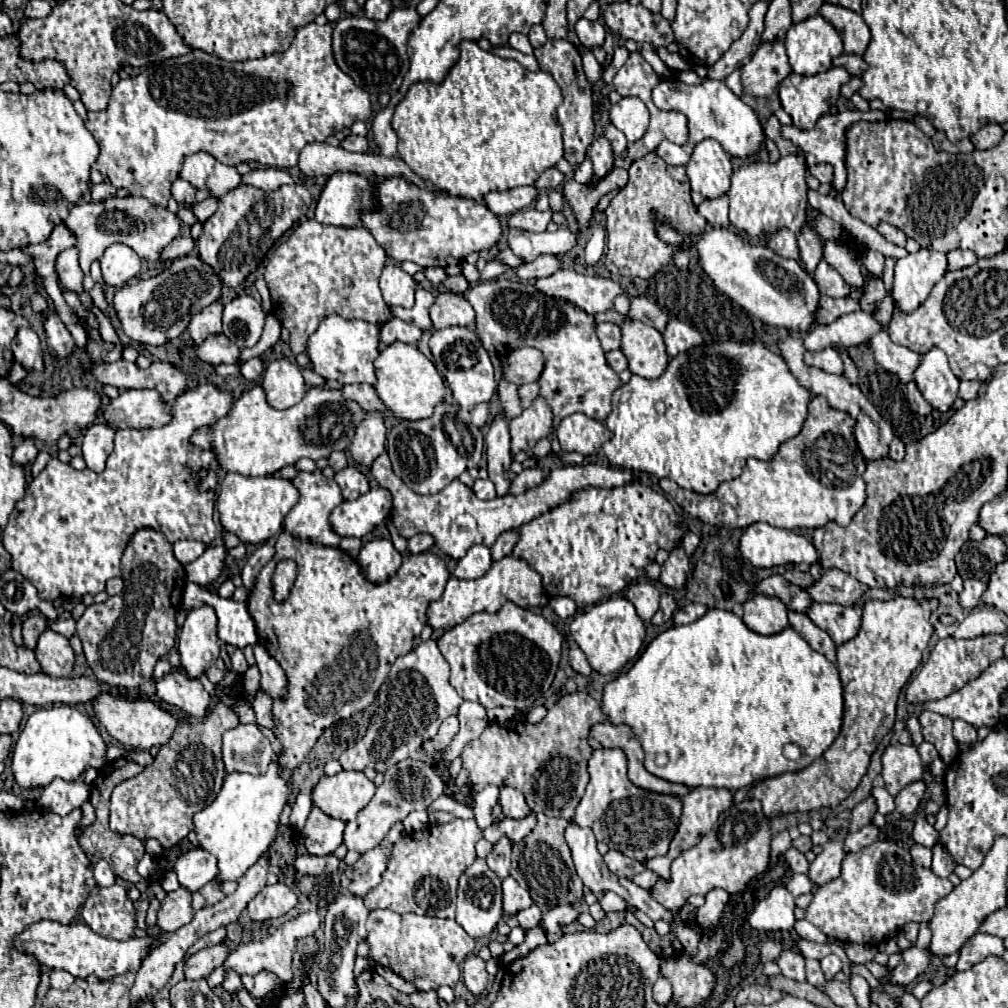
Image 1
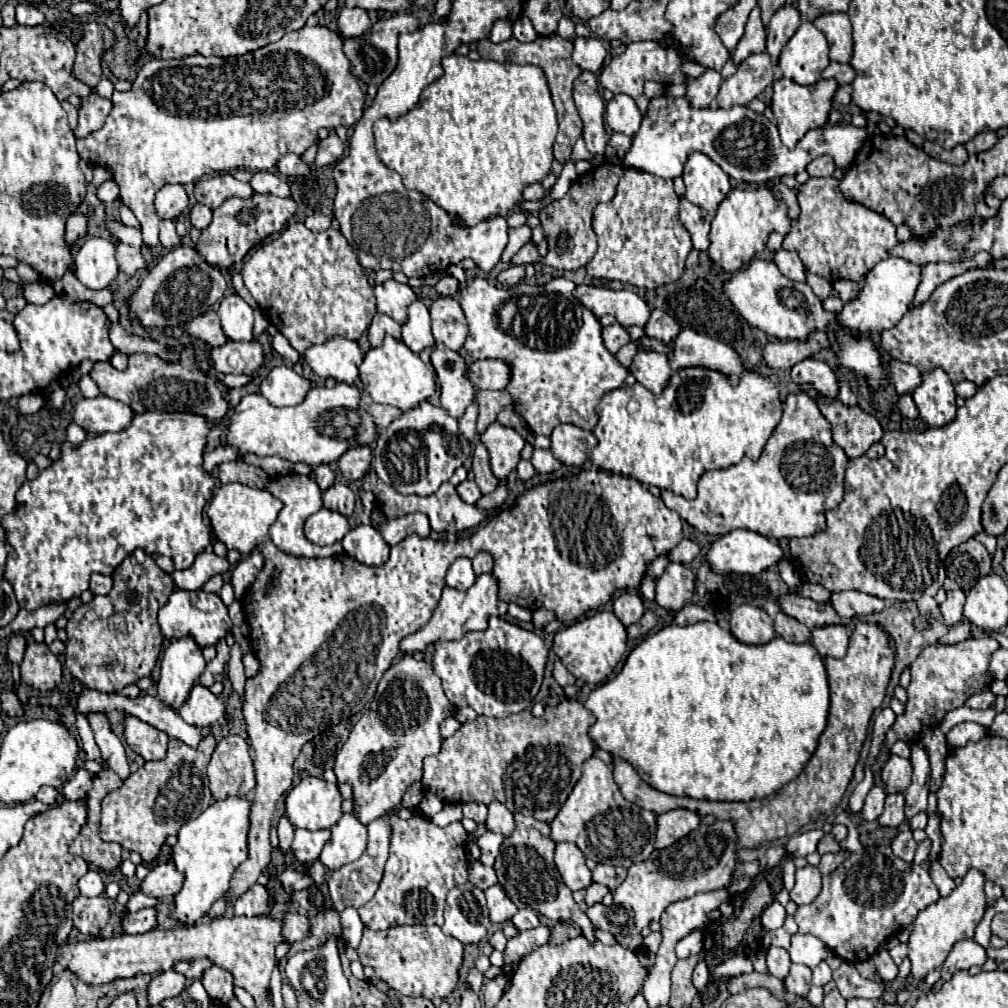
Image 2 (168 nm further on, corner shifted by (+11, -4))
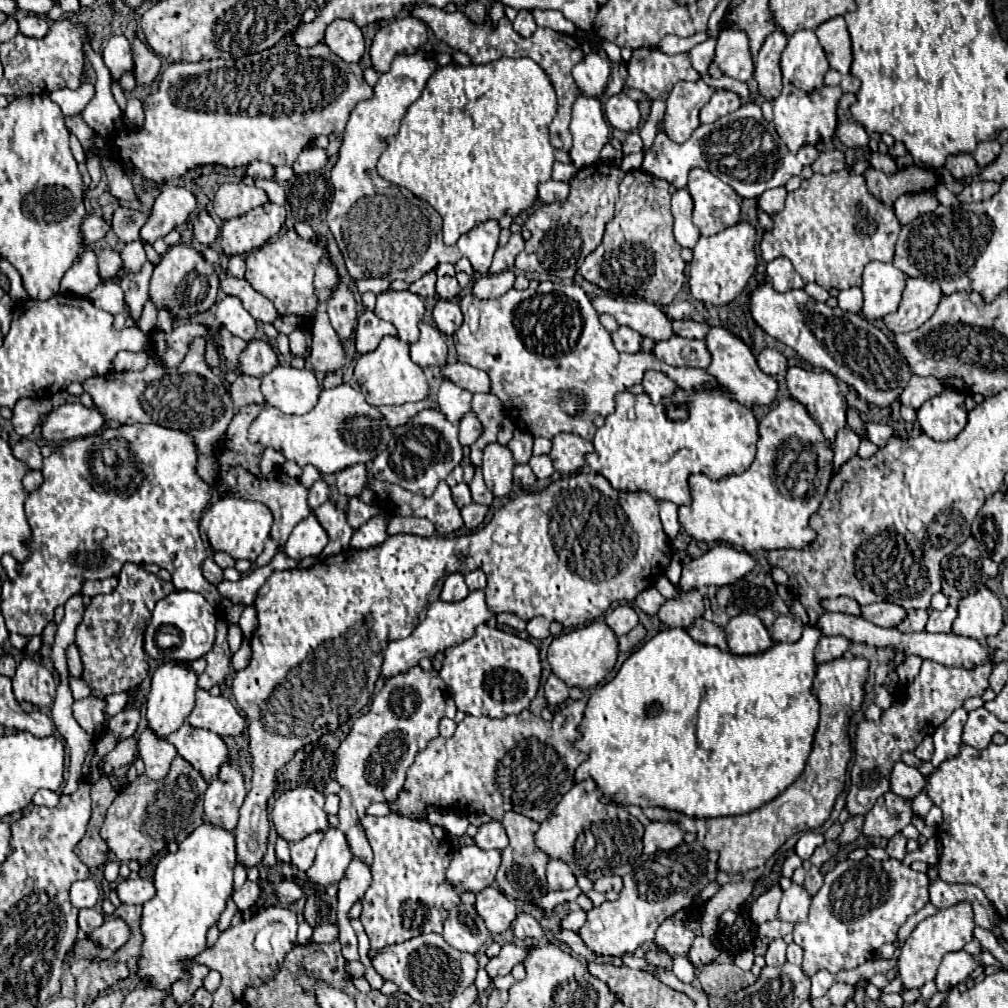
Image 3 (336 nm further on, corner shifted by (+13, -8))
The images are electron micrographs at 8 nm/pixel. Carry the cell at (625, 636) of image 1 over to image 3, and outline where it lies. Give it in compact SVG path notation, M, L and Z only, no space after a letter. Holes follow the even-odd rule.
M594 620L586 628L566 632L556 636L548 648L548 662L552 672L558 674L568 686L578 686L582 690L598 686L614 668L618 658L618 638L604 620Z

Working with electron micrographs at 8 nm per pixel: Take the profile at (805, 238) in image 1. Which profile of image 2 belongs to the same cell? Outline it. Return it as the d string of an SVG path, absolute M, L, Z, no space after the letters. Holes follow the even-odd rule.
M778 250L774 252L774 260L776 260L776 266L780 268L780 272L794 280L794 282L806 282L806 272L804 272L804 264L800 262L798 254L796 252L788 252L788 250Z

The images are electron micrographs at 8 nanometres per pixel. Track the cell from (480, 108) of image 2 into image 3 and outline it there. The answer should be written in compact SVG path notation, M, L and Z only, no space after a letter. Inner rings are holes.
M500 58L496 62L490 64L472 64L472 66L458 66L458 64L448 64L448 66L440 66L432 78L428 80L422 96L408 108L406 116L402 118L402 126L398 130L396 136L386 138L386 148L378 160L378 174L402 188L408 188L414 196L428 200L436 212L442 216L444 220L444 242L446 244L456 244L458 238L466 232L470 232L478 222L486 222L490 218L500 220L504 214L508 216L518 216L520 212L524 212L526 208L532 206L532 202L536 200L536 188L540 182L550 180L550 172L552 172L552 164L554 164L554 146L548 140L548 124L552 122L554 114L558 110L558 102L556 102L556 94L554 88L550 84L550 78L546 76L546 72L530 58Z

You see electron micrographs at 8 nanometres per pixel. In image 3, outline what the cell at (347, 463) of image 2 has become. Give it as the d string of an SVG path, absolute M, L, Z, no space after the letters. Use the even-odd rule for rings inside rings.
M354 464L354 466L348 466L344 470L340 470L336 474L338 478L338 490L340 494L346 494L346 496L360 496L364 484L366 484L366 466L364 464Z

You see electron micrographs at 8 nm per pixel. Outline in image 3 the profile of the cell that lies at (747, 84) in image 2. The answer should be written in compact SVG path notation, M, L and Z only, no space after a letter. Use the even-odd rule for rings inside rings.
M716 90L710 98L710 102L700 110L700 122L716 122L718 118L734 112L740 108L740 98L732 90Z

